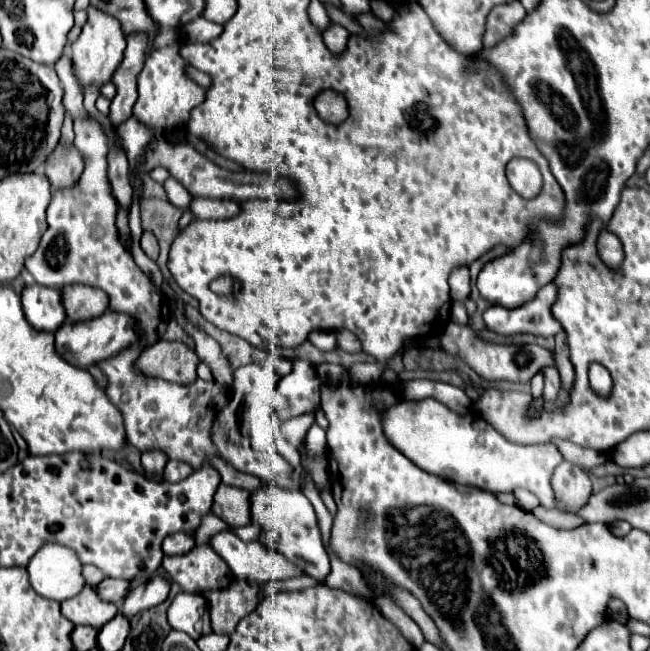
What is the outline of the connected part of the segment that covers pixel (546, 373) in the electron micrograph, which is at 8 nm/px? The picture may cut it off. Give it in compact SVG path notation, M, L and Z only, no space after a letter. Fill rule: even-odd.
M543 367L541 369L543 377L545 377L545 391L543 391L543 399L545 401L553 401L559 393L559 385L561 385L561 379L559 379L559 373L555 367Z

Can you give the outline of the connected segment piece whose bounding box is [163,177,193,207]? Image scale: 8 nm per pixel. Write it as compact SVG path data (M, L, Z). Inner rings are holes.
M167 179L165 183L163 183L163 187L165 187L165 191L167 191L167 199L171 199L171 203L175 203L177 207L187 207L189 203L191 203L191 195L189 195L189 191L177 181L177 179Z

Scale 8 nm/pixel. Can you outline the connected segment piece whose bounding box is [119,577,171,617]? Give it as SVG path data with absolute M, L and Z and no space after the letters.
M151 577L147 583L131 589L131 595L127 595L127 601L123 601L119 613L133 617L145 609L151 609L169 597L169 589L171 583L165 577Z

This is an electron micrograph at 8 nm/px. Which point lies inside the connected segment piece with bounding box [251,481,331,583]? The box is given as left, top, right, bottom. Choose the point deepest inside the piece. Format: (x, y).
(288, 525)

